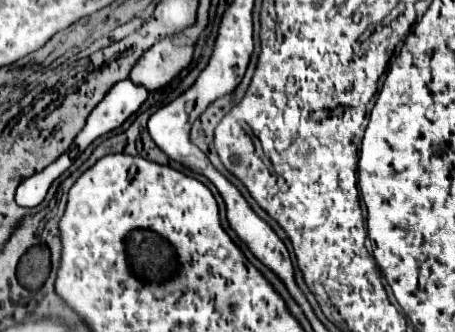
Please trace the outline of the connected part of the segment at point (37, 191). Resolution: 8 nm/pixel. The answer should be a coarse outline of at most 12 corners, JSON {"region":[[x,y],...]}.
{"region":[[64,153],[44,171],[24,179],[16,189],[20,207],[44,201],[52,181],[70,165]]}

